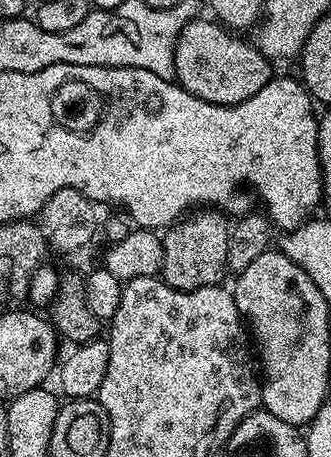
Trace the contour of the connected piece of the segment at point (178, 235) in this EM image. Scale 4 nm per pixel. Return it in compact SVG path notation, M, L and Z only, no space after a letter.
M197 208L179 222L173 222L162 234L164 251L159 277L170 288L179 290L193 290L223 283L224 274L228 270L226 248L229 233L229 219L215 208Z

